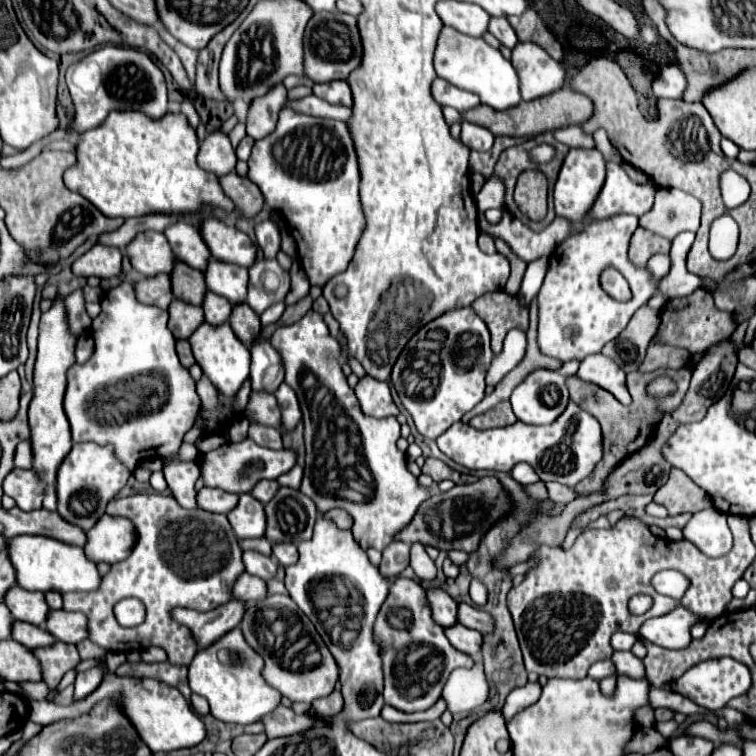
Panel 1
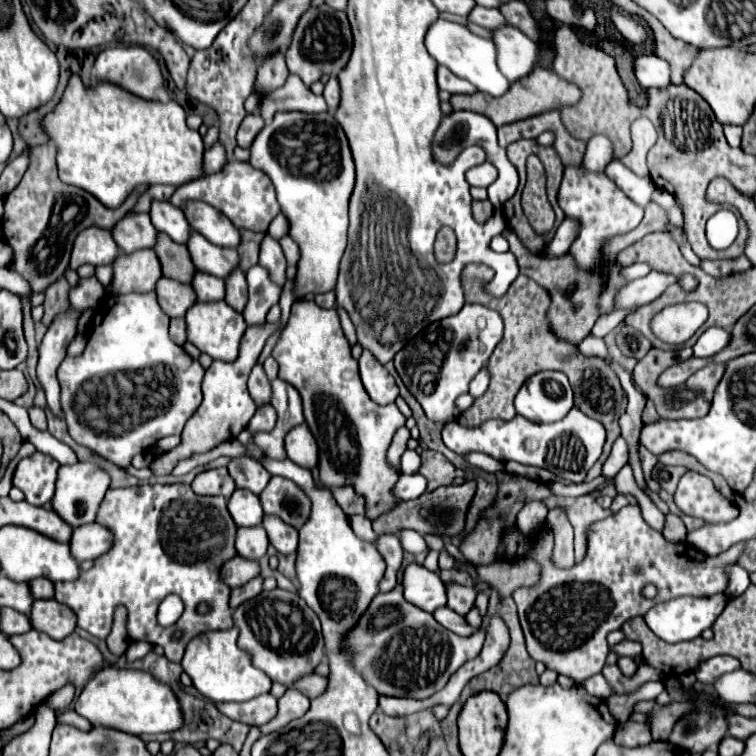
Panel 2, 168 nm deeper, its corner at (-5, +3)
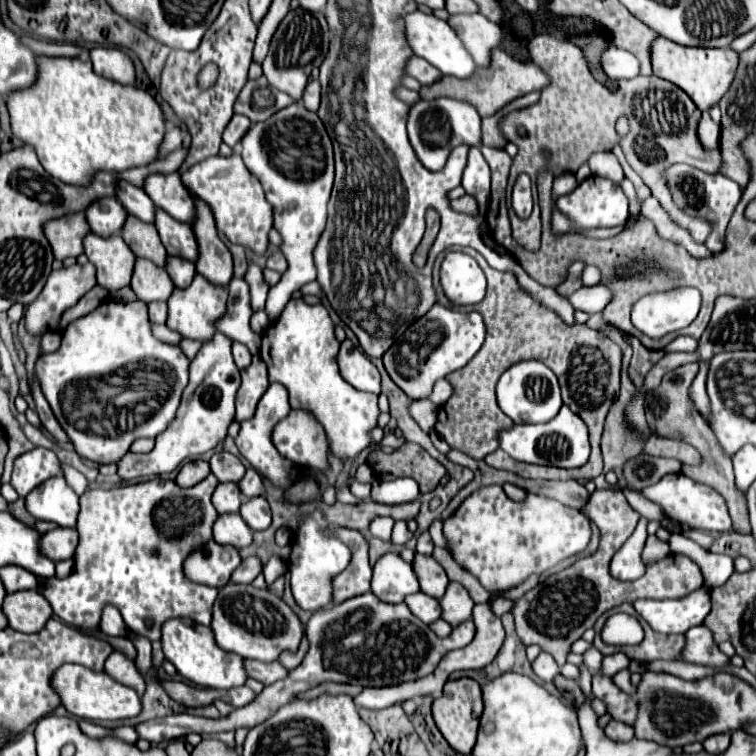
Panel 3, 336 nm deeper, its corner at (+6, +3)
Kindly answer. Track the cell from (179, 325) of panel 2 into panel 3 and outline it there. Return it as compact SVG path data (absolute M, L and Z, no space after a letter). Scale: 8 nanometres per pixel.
M165 301L147 303L147 309L149 309L149 319L153 323L165 323L165 319L167 319L167 303Z

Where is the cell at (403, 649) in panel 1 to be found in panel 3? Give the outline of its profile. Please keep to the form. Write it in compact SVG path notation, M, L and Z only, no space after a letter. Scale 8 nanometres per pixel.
M369 591L353 599L347 599L341 605L331 605L321 611L315 611L305 631L311 645L301 665L291 669L285 679L275 681L275 685L267 685L259 695L255 695L255 699L249 705L233 709L227 717L219 719L195 717L189 713L157 717L135 725L135 731L141 739L159 743L165 739L181 739L187 733L217 735L221 731L235 731L239 727L251 729L263 723L279 707L297 699L299 693L305 693L307 689L317 687L325 681L353 683L361 687L385 687L403 681L415 681L433 673L433 669L445 653L469 645L469 641L473 641L475 635L475 625L473 621L465 621L459 627L455 627L449 637L439 639L425 623L417 621L417 617L413 617L413 613L405 609L405 603L383 603Z

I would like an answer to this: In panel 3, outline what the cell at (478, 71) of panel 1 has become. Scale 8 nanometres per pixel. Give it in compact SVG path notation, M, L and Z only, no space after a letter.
M413 11L413 13L407 13L403 17L403 23L405 23L405 39L407 39L407 45L413 49L413 53L427 59L443 75L469 77L473 73L473 69L477 69L475 61L469 57L467 49L461 45L459 37L453 33L453 29L449 27L447 21L437 19L435 15Z

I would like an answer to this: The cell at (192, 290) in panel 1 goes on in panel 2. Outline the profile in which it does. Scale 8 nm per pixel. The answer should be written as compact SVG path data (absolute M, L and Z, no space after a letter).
M158 233L156 255L160 257L164 277L176 279L176 281L186 283L186 285L192 283L196 267L192 265L192 259L190 259L186 245L176 245L168 235Z

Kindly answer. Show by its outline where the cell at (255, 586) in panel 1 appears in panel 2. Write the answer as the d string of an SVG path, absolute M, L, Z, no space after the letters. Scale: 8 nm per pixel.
M240 555L232 561L228 561L228 565L224 565L224 583L228 587L242 587L246 585L250 579L260 575L260 565L256 561L244 561Z

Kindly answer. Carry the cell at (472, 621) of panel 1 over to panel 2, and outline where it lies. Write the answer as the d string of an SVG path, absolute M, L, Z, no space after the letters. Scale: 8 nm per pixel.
M479 582L473 587L464 587L464 585L446 585L448 589L448 607L452 611L456 611L458 615L466 617L468 611L472 609L477 594L480 591L490 589L489 584L485 582Z

